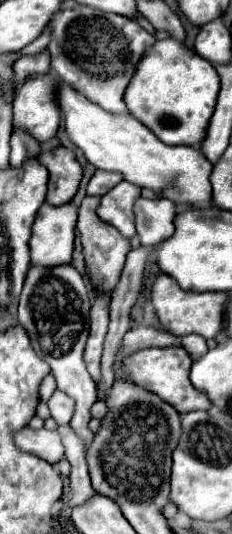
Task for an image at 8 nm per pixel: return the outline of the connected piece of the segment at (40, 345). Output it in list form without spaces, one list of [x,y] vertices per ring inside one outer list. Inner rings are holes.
[[[71,265],[29,269],[19,299],[19,323],[27,329],[35,353],[49,363],[51,373],[57,379],[57,389],[65,391],[69,397],[75,399],[75,415],[69,425],[79,435],[85,449],[89,449],[93,441],[89,421],[91,405],[97,401],[95,383],[83,363],[85,343],[89,337],[89,307],[91,297],[87,283]]]

